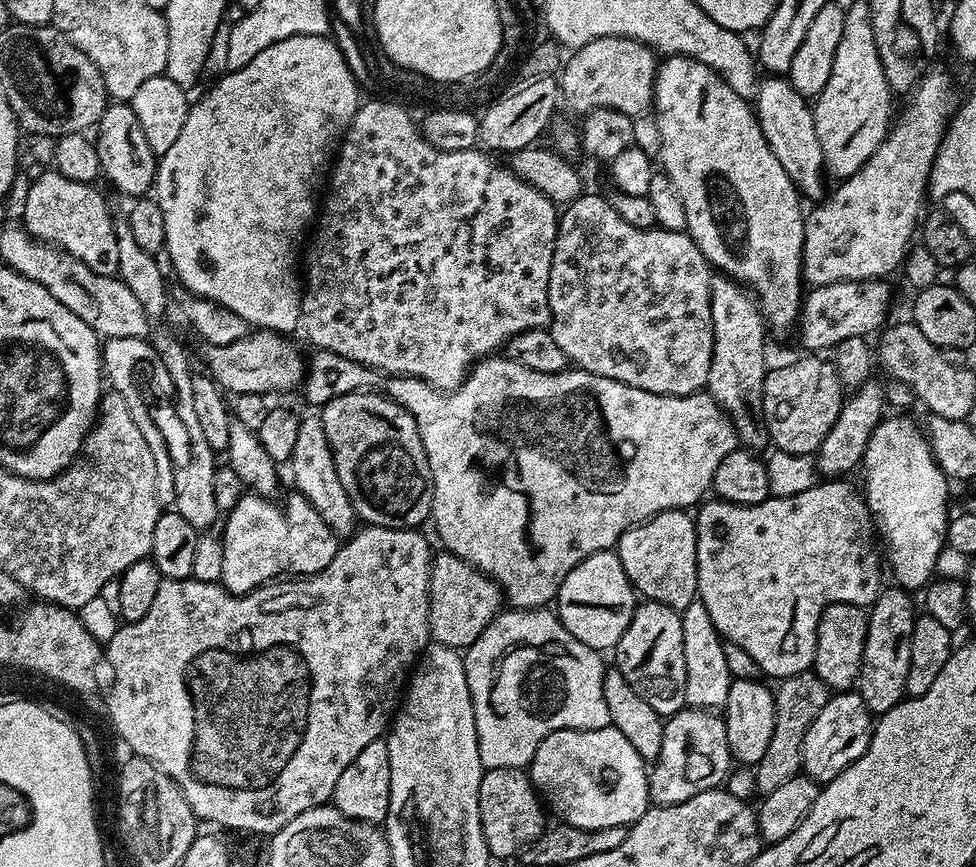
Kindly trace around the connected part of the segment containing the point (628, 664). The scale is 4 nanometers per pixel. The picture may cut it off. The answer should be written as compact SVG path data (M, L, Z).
M649 600L647 602L637 603L634 618L630 618L630 626L626 626L626 634L622 634L620 641L616 643L614 649L614 666L638 690L650 706L658 715L665 718L673 716L675 712L680 712L686 706L686 658L682 654L682 622L680 613L676 612L670 606L662 606L658 602Z

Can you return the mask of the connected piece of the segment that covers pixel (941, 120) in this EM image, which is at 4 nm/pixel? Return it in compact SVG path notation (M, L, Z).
M939 66L933 67L931 70L925 72L924 77L912 89L910 95L907 97L908 105L904 109L899 109L898 115L895 117L894 123L889 127L888 136L878 146L878 150L874 150L874 154L870 154L870 158L865 164L860 167L858 171L849 176L843 177L839 181L840 184L836 189L829 191L824 199L815 205L816 208L811 213L810 211L804 218L804 249L802 250L802 266L804 267L802 276L809 285L815 286L817 284L833 284L834 282L846 282L847 280L878 280L881 278L891 277L891 272L901 267L904 263L905 256L908 255L910 245L913 243L914 237L918 232L918 225L922 220L922 211L920 207L924 204L924 196L926 200L926 193L928 192L928 179L932 173L932 167L936 161L936 155L940 149L940 143L944 140L944 134L948 131L948 125L957 109L958 99L952 93L952 80L943 72Z

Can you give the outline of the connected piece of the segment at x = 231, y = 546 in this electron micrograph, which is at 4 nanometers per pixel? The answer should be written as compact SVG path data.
M244 494L239 502L232 507L223 517L224 534L219 537L222 548L222 572L219 583L226 591L234 596L245 596L263 584L271 584L272 581L281 578L303 578L316 576L330 562L334 562L334 554L338 551L341 541L332 533L330 526L318 518L318 510L310 506L307 498L299 494L285 502L284 508L272 504L269 497L255 494Z

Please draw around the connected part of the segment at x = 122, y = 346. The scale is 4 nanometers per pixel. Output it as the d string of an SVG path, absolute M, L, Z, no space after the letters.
M135 336L134 338L114 338L104 340L102 344L102 372L110 383L111 391L120 392L122 399L126 402L126 407L130 410L130 418L134 418L138 430L142 430L142 438L146 440L146 446L150 448L150 455L154 458L154 490L156 491L156 501L161 506L168 506L173 503L172 491L174 490L174 463L172 456L168 453L168 448L164 445L164 440L160 437L160 428L152 421L152 412L144 405L144 396L140 393L140 388L136 385L136 364L142 360L156 360L156 352L152 349L151 343L147 339Z

